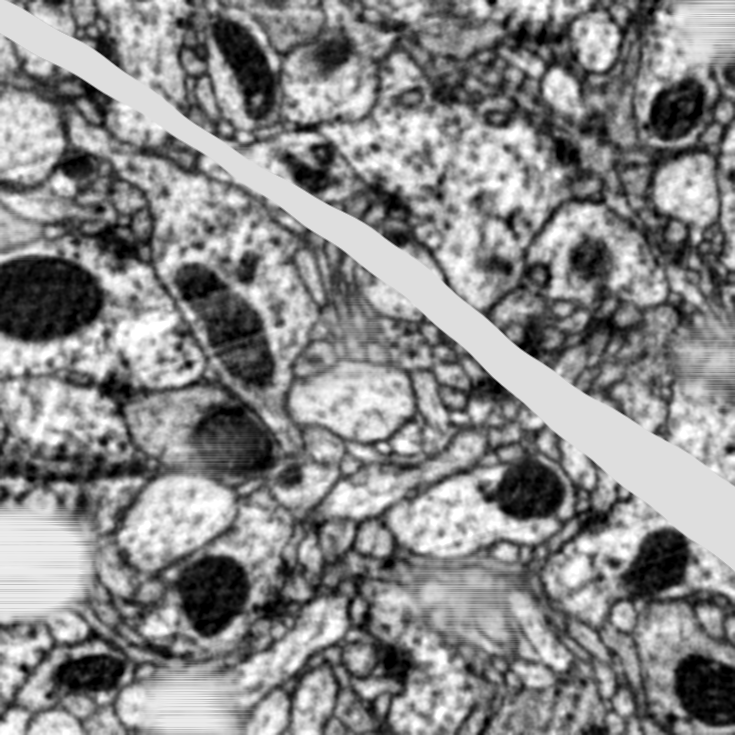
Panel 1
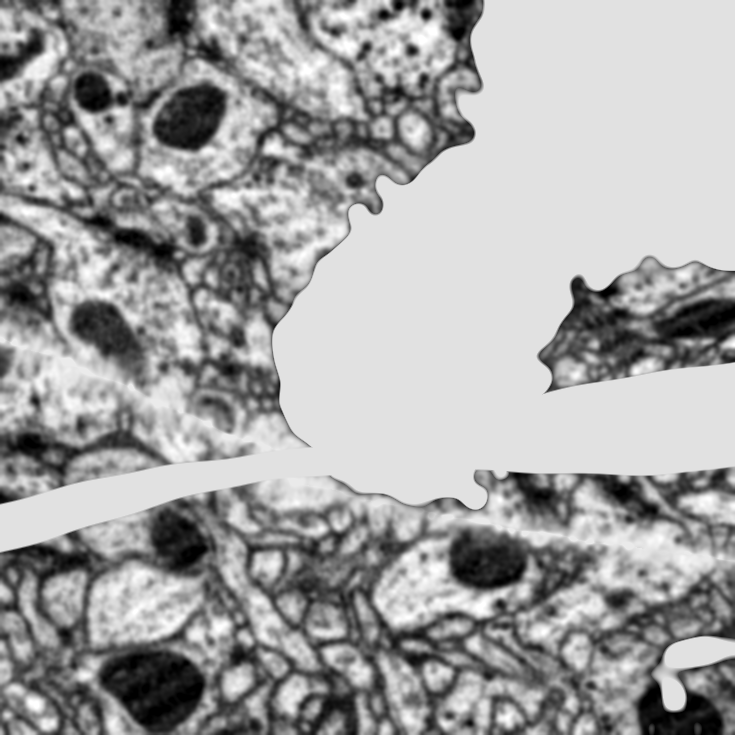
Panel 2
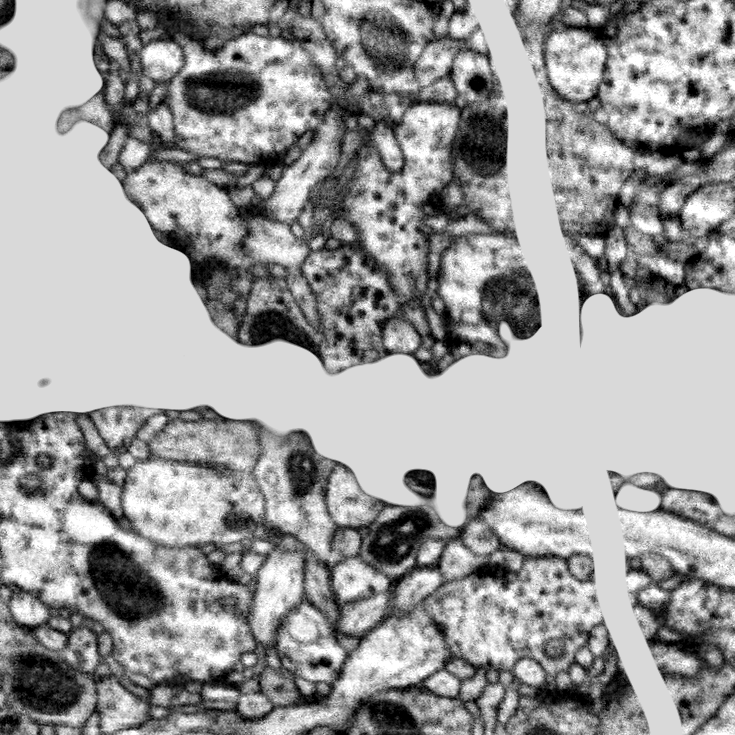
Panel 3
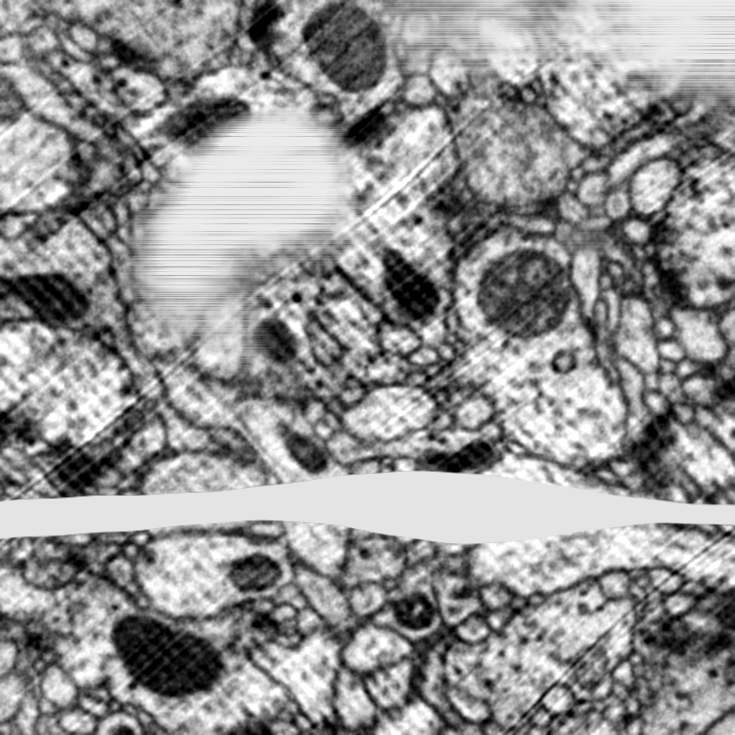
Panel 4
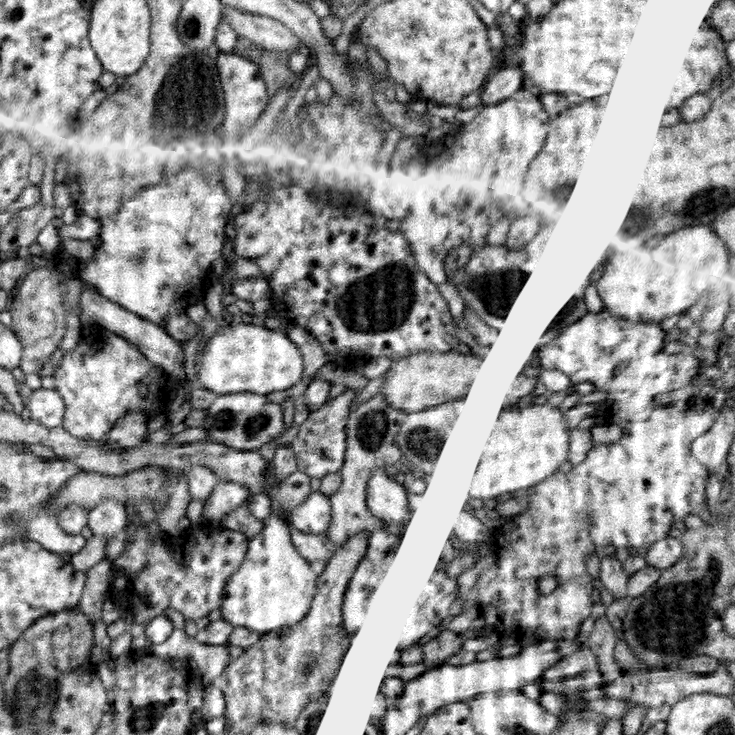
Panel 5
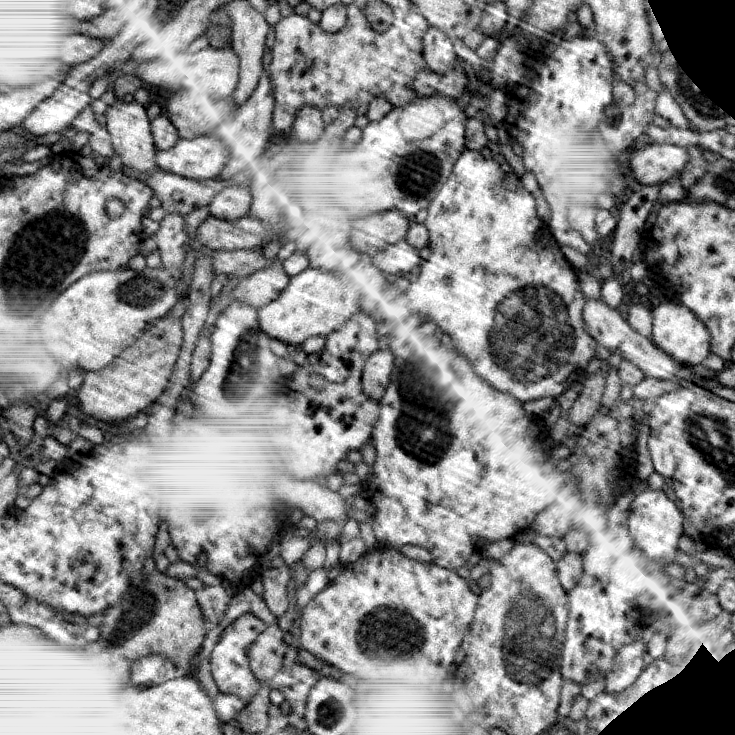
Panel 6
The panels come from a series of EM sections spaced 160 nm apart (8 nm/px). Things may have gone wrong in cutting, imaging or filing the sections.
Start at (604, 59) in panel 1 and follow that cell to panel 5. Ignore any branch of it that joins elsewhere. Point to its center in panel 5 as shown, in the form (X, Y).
(118, 29)

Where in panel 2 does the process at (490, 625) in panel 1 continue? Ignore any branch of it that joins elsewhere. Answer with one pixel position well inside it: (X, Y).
(437, 677)

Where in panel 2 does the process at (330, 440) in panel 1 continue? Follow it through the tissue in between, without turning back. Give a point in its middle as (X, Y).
(234, 509)

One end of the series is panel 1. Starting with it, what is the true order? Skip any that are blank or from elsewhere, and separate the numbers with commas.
1, 2, 6, 4, 3, 5

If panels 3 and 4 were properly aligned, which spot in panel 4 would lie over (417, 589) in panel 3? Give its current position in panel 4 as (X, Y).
(444, 643)

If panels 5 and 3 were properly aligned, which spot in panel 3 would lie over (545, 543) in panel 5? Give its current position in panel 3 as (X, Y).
(161, 595)

